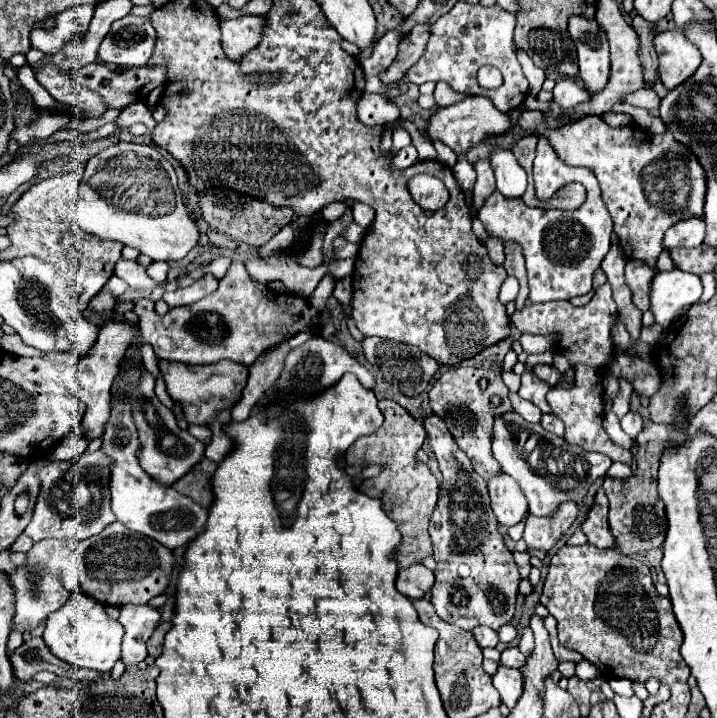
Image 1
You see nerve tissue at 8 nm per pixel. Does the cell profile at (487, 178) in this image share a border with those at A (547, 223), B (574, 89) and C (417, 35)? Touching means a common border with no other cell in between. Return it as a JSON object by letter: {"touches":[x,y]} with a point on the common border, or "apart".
{"A":{"touches":[487,198]},"B":"apart","C":"apart"}

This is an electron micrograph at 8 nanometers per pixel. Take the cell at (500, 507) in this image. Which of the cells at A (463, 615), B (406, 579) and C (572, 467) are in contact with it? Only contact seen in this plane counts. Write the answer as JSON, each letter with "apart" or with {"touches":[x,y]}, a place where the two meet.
{"A":{"touches":[491,503]},"B":"apart","C":{"touches":[519,487]}}

